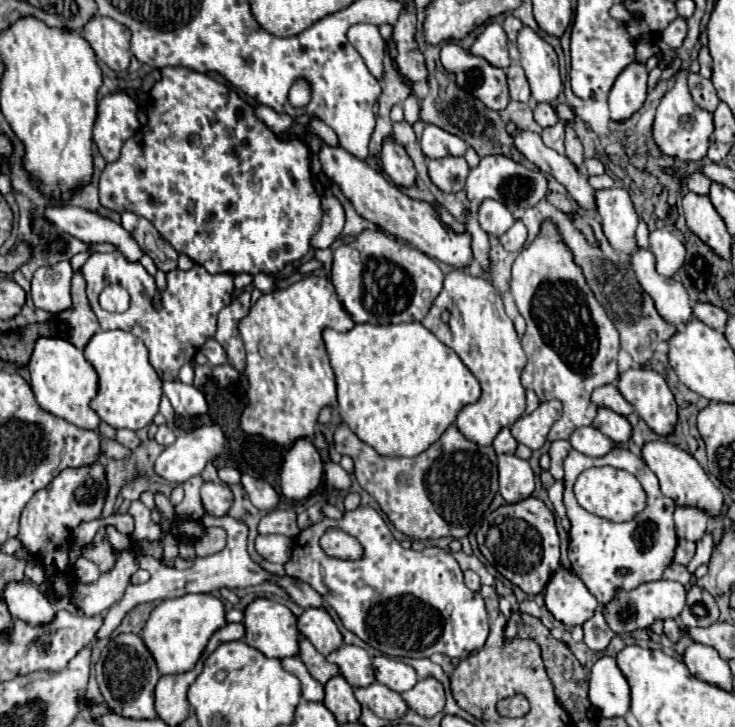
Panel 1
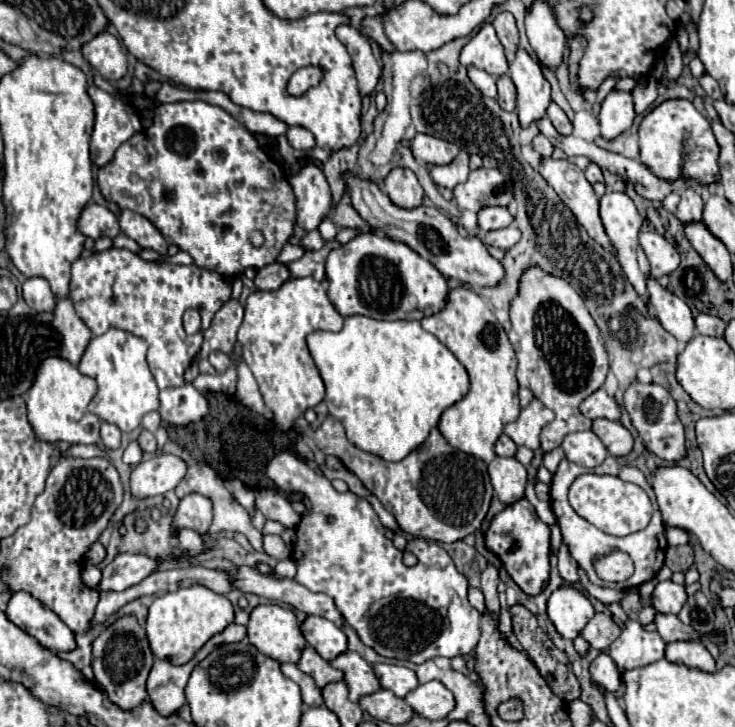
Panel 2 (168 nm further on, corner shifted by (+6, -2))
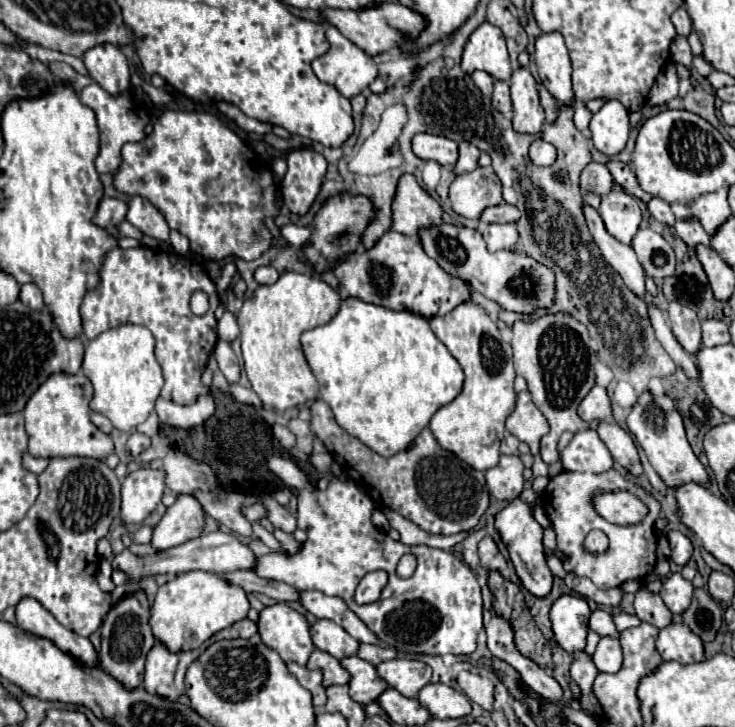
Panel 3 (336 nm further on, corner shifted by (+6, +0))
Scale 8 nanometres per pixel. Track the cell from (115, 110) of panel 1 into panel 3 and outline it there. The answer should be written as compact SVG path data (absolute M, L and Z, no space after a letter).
M90 83L88 87L82 89L80 101L96 113L98 127L100 127L100 155L96 159L96 169L98 169L98 173L116 173L122 163L122 157L120 157L122 145L130 143L130 141L142 141L144 127L148 121L140 117L140 106L128 96L112 97L96 83Z

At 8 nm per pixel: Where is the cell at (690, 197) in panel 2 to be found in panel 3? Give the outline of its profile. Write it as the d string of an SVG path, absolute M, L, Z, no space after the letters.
M676 221L674 225L678 237L688 245L688 247L696 247L696 245L710 245L710 235L702 229L702 225L698 221Z

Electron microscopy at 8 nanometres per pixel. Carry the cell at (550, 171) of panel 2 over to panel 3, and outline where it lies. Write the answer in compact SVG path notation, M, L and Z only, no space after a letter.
M590 205L584 207L584 215L586 215L586 223L590 227L590 233L594 237L594 243L600 247L604 259L614 267L616 273L620 273L620 277L624 279L624 285L634 295L642 297L646 293L646 289L644 289L644 269L642 269L640 261L636 259L636 253L632 251L632 247L614 239L606 231L604 221L598 215L598 211L592 209Z

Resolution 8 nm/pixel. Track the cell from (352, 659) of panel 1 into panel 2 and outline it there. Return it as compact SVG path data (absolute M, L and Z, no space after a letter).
M356 651L340 653L334 661L330 661L330 665L344 673L344 681L350 689L350 701L358 701L360 697L376 693L380 689L372 667Z

